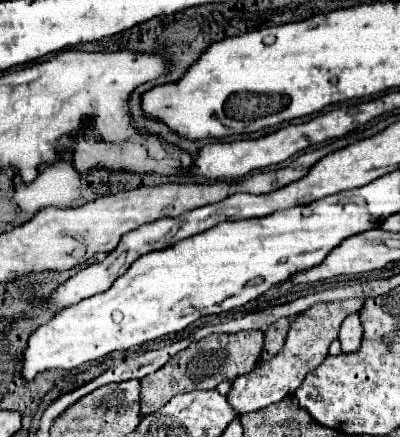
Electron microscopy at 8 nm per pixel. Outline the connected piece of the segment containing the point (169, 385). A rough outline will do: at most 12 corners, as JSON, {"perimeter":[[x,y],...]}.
{"perimeter":[[262,331],[210,335],[140,381],[140,413],[258,365]]}

